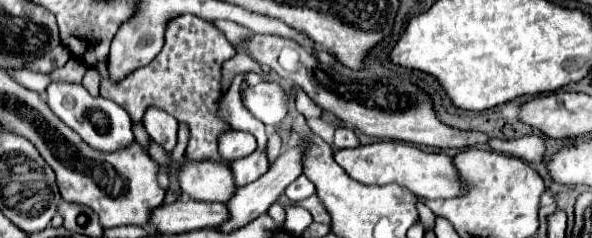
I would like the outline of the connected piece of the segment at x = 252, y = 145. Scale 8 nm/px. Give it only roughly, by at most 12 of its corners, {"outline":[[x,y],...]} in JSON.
{"outline":[[245,131],[221,135],[221,157],[235,161],[257,148]]}

